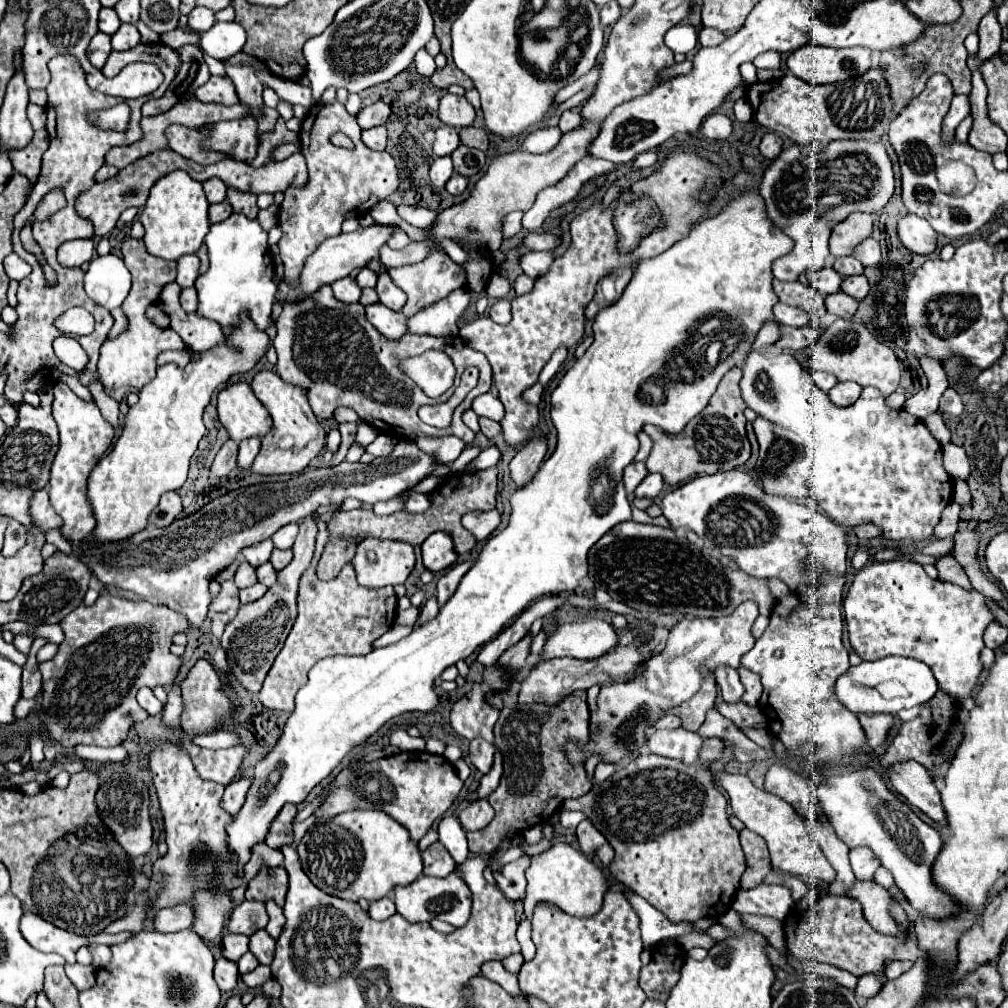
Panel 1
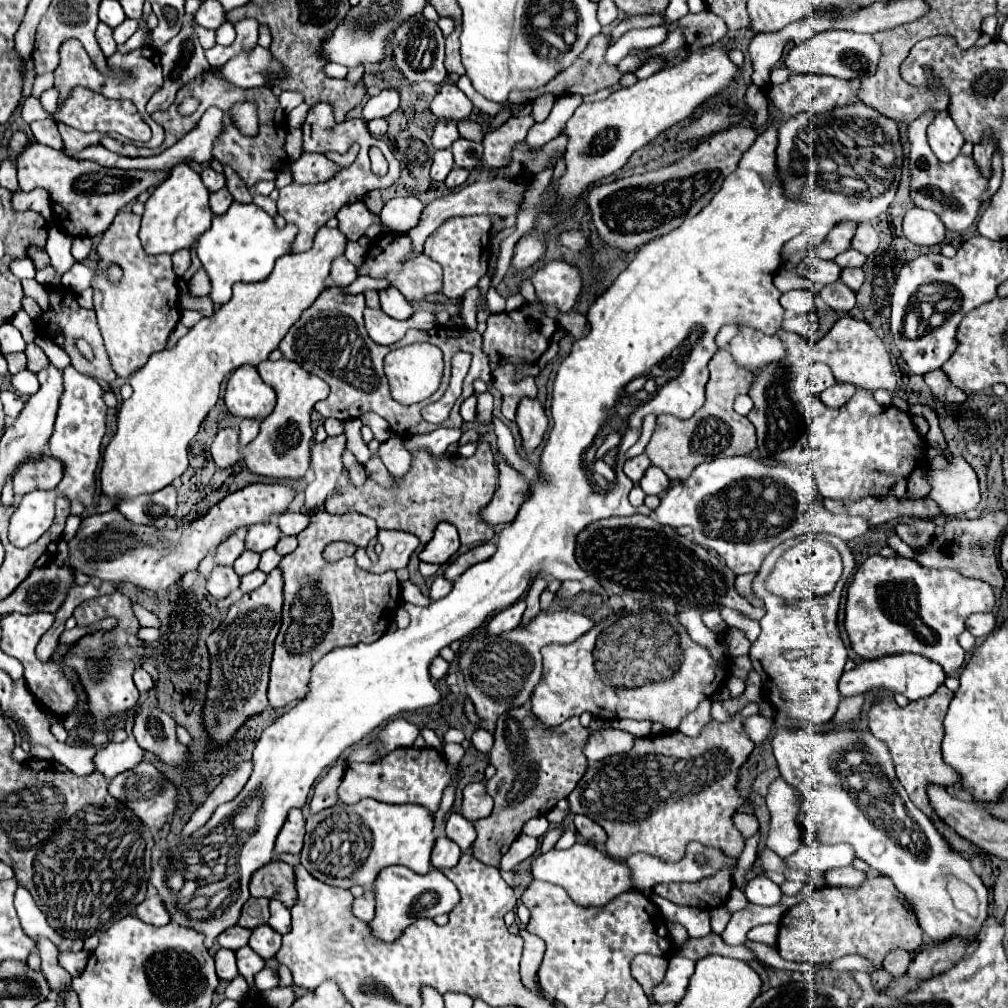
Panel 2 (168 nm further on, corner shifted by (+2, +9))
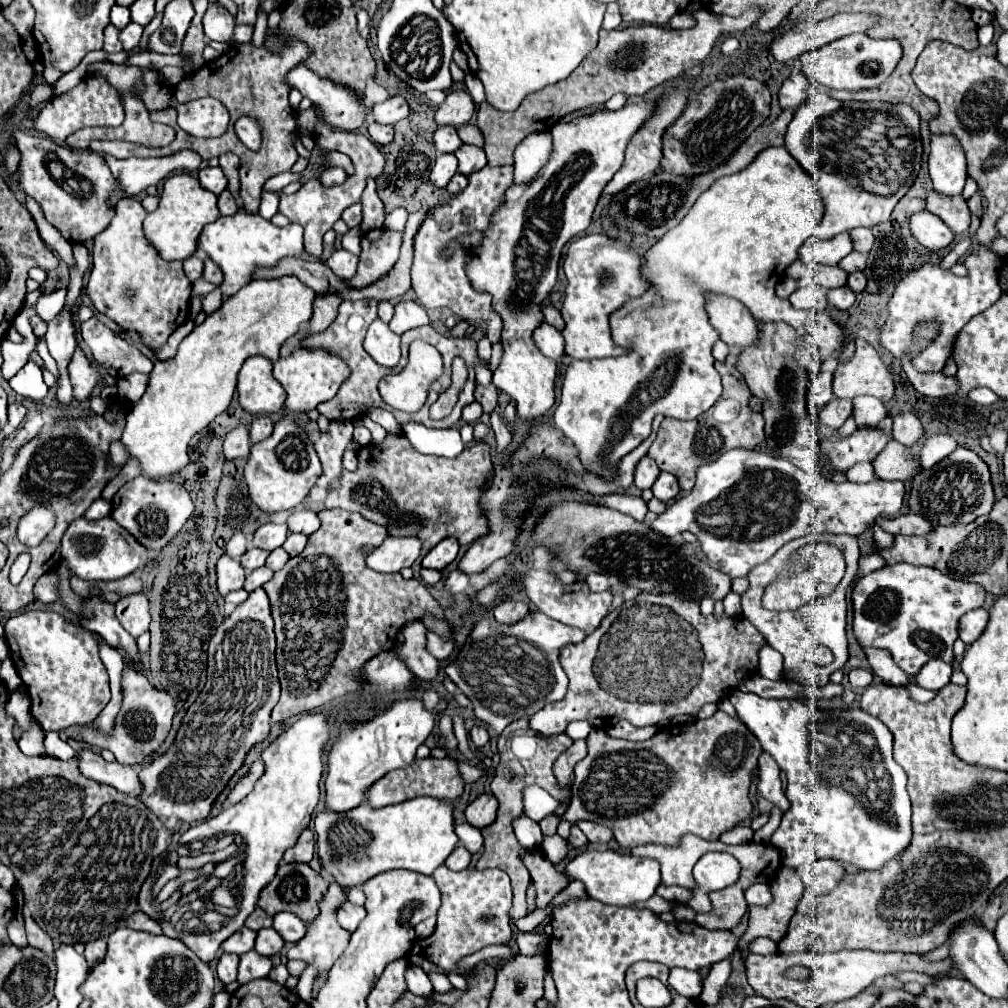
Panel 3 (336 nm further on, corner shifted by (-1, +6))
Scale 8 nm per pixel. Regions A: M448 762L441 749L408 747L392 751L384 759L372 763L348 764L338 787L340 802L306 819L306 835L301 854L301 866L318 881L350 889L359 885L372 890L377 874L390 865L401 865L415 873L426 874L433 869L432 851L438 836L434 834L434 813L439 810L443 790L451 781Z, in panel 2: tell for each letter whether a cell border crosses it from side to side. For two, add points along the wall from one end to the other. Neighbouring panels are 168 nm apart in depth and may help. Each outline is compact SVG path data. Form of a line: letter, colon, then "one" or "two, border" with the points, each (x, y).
A: two, border (339, 802), (354, 803), (365, 797), (387, 803), (414, 802), (421, 804), (433, 814)

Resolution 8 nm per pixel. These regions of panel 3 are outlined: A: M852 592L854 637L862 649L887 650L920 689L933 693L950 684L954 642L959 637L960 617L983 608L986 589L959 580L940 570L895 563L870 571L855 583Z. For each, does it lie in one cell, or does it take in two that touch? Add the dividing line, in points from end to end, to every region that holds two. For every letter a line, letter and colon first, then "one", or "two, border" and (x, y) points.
A: two, border (951, 665), (942, 659), (929, 659), (912, 676)

